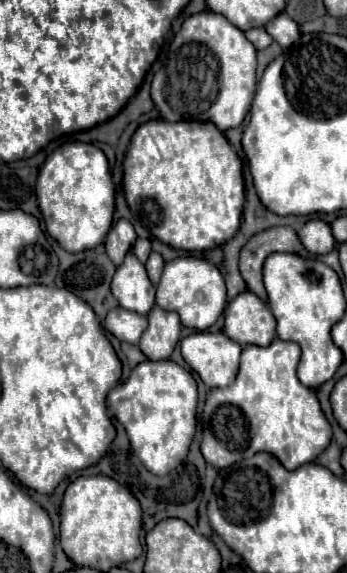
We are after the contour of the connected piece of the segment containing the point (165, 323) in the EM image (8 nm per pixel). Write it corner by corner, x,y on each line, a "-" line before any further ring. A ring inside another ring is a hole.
157,304
147,314
149,326
141,336
139,348
149,360
165,360
171,356
181,334
181,320
177,312
161,310

